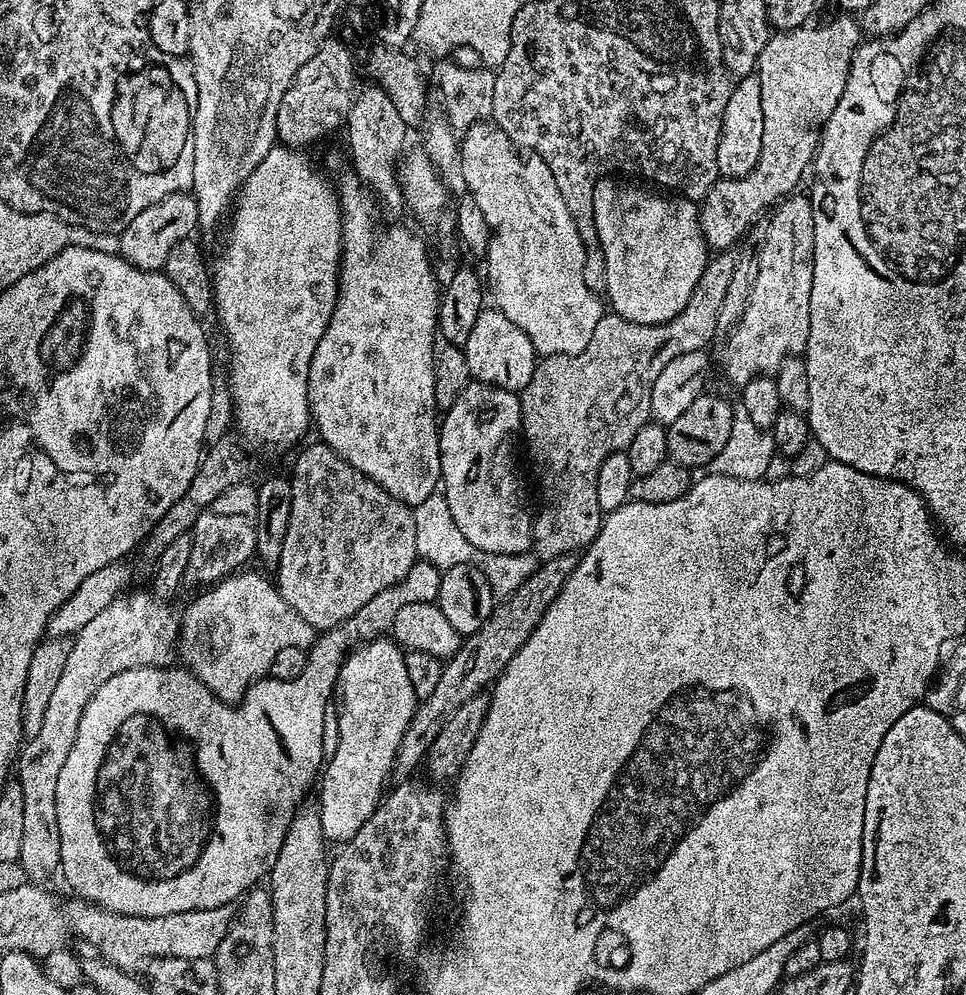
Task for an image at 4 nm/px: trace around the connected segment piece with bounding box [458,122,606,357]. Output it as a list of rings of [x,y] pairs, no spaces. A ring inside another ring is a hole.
[[[495,123],[472,124],[463,133],[458,144],[458,173],[464,179],[467,195],[478,202],[482,214],[486,214],[486,226],[490,226],[490,246],[486,263],[486,288],[490,300],[499,308],[537,350],[541,357],[554,354],[578,354],[586,350],[594,326],[606,315],[605,305],[597,293],[586,286],[582,278],[584,247],[578,234],[578,226],[566,210],[566,202],[550,174],[550,166],[540,156],[525,154]]]

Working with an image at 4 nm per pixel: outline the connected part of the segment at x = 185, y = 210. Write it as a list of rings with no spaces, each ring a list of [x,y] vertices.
[[[191,191],[175,192],[162,198],[162,202],[154,202],[154,206],[146,206],[146,210],[142,210],[142,214],[138,214],[138,218],[130,222],[130,226],[126,226],[118,233],[119,255],[147,272],[161,271],[170,250],[174,250],[178,242],[189,239],[195,233],[192,231],[197,231],[197,228],[198,206],[195,196]]]

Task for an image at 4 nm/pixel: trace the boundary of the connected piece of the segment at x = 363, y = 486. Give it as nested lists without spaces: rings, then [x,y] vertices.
[[[323,442],[315,443],[309,448],[301,447],[295,453],[296,461],[290,471],[290,522],[286,526],[286,542],[282,542],[280,560],[274,566],[274,583],[282,598],[286,598],[286,602],[294,606],[312,628],[327,630],[346,622],[350,614],[362,610],[362,606],[366,606],[366,602],[381,590],[386,590],[386,586],[402,582],[418,557],[412,508],[350,466],[350,462],[342,459],[333,448]]]

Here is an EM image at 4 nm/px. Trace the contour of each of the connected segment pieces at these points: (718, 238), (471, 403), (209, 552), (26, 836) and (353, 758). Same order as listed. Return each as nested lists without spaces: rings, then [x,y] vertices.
[[[780,128],[780,136],[762,136],[764,152],[760,154],[764,154],[764,160],[758,160],[760,168],[754,166],[754,170],[742,179],[726,179],[724,177],[717,179],[711,190],[704,196],[699,207],[700,229],[703,231],[704,240],[707,241],[711,249],[715,251],[731,249],[747,233],[755,219],[763,213],[761,211],[765,206],[774,201],[774,203],[781,201],[797,189],[795,187],[801,180],[807,166],[809,169],[815,159],[821,130],[821,128]]]
[[[473,382],[458,394],[458,402],[450,406],[439,421],[440,429],[440,484],[442,485],[442,494],[450,506],[450,514],[454,522],[458,525],[458,530],[462,530],[462,535],[470,541],[470,546],[474,546],[483,552],[492,554],[518,554],[526,552],[532,548],[532,522],[534,519],[533,509],[528,509],[528,504],[524,501],[524,488],[520,485],[520,476],[516,473],[516,456],[512,453],[512,443],[518,440],[520,432],[520,398],[517,393],[506,390],[505,388],[496,388],[492,384],[481,384]]]
[[[251,483],[236,484],[226,494],[218,494],[192,527],[190,562],[186,566],[184,584],[211,586],[225,576],[243,569],[248,559],[256,556],[256,527],[258,526],[258,494]]]
[[[151,591],[132,592],[121,594],[102,614],[97,614],[82,630],[77,632],[72,640],[72,649],[66,658],[66,667],[58,678],[56,689],[46,706],[46,715],[42,718],[42,726],[38,734],[34,734],[21,747],[18,763],[14,768],[15,779],[22,786],[22,799],[24,800],[22,825],[22,854],[18,861],[18,868],[25,872],[27,879],[32,882],[44,882],[47,876],[57,875],[60,868],[60,855],[62,854],[62,838],[58,826],[58,774],[62,774],[62,765],[70,754],[70,746],[74,746],[74,738],[78,738],[78,722],[82,722],[82,710],[114,678],[114,674],[122,674],[126,670],[135,668],[167,668],[173,663],[178,652],[180,638],[180,616],[171,607],[167,600],[159,600]]]
[[[381,638],[369,640],[367,644],[353,648],[345,658],[340,671],[338,704],[339,700],[337,753],[327,761],[318,780],[318,792],[320,788],[318,811],[324,838],[328,842],[332,840],[343,842],[354,838],[354,834],[358,834],[366,818],[374,814],[386,792],[384,783],[389,783],[392,769],[396,766],[398,746],[402,746],[402,738],[416,713],[418,701],[414,694],[414,686],[410,686],[410,678],[406,675],[406,662],[400,645],[391,638]]]

